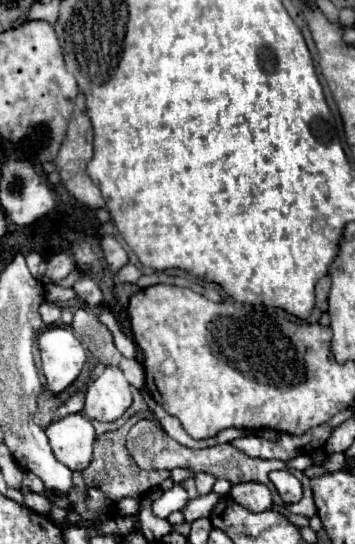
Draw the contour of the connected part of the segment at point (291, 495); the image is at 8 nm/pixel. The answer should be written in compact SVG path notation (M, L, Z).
M288 470L270 472L270 480L286 504L294 504L302 498L302 484L292 472Z

